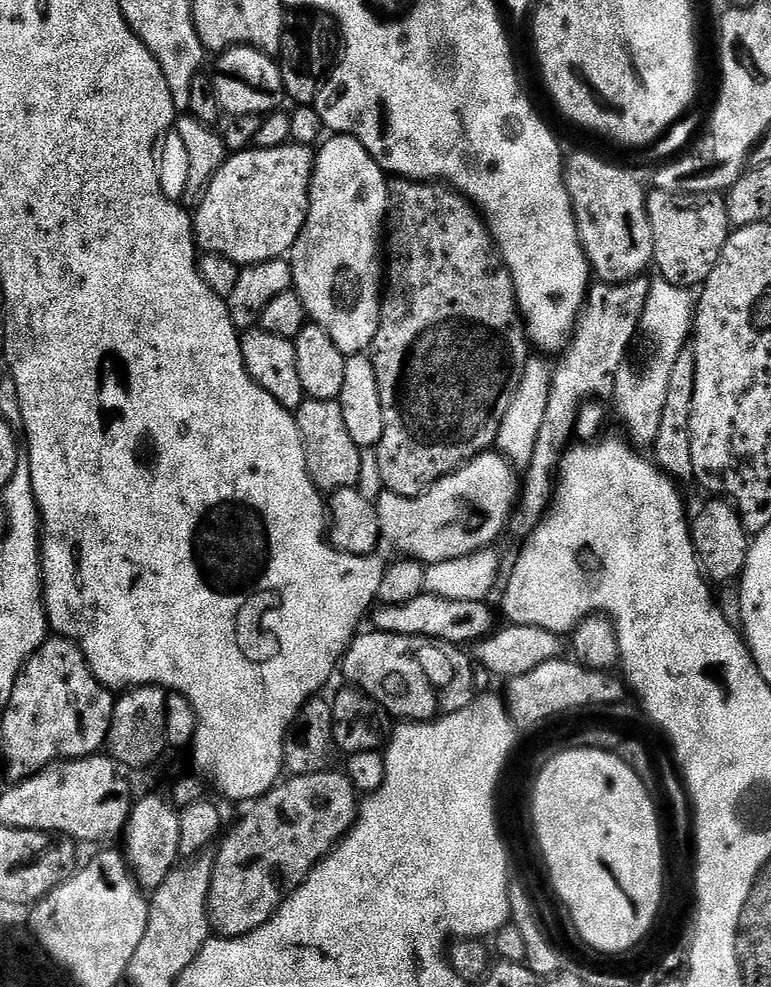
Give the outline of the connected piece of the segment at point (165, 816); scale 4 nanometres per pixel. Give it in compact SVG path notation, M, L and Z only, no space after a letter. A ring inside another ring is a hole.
M163 795L142 797L133 808L131 805L127 809L122 836L123 834L122 855L128 861L132 875L145 889L155 889L177 863L176 852L181 849L180 812L177 805Z

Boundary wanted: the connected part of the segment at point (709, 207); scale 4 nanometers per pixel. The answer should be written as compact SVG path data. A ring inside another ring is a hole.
M653 187L647 193L646 205L650 218L650 230L654 238L652 259L654 268L659 275L672 284L689 286L688 284L703 285L711 267L723 251L722 245L730 231L728 211L724 205L724 196L716 190L681 190L678 188Z

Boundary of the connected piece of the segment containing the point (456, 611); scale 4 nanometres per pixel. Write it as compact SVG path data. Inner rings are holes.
M430 591L423 594L417 594L409 597L403 602L392 602L387 606L380 606L376 613L373 614L372 620L377 629L382 632L401 632L402 634L410 634L411 636L432 636L435 640L446 640L453 646L463 645L464 642L473 641L472 632L477 632L479 637L488 635L497 627L497 613L487 608L484 600L467 600L466 598L442 598L436 596Z

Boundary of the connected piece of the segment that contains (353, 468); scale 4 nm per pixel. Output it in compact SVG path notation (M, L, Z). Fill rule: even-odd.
M305 398L295 409L294 415L306 454L308 473L314 483L324 490L355 485L359 478L361 448L354 438L350 438L350 430L346 430L346 418L342 418L340 401Z

